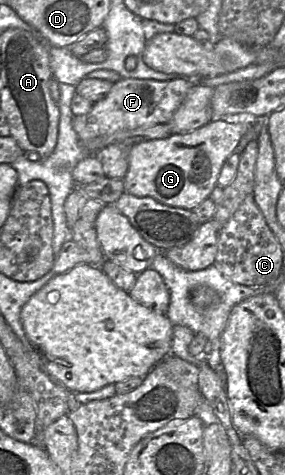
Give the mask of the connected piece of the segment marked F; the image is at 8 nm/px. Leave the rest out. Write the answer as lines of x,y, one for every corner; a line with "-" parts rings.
122,78
119,82
114,83
104,99
92,105
89,113
73,115
73,129
80,140
88,140
101,135
110,135
120,130
168,124
193,84
195,84
193,81
187,79
158,81

